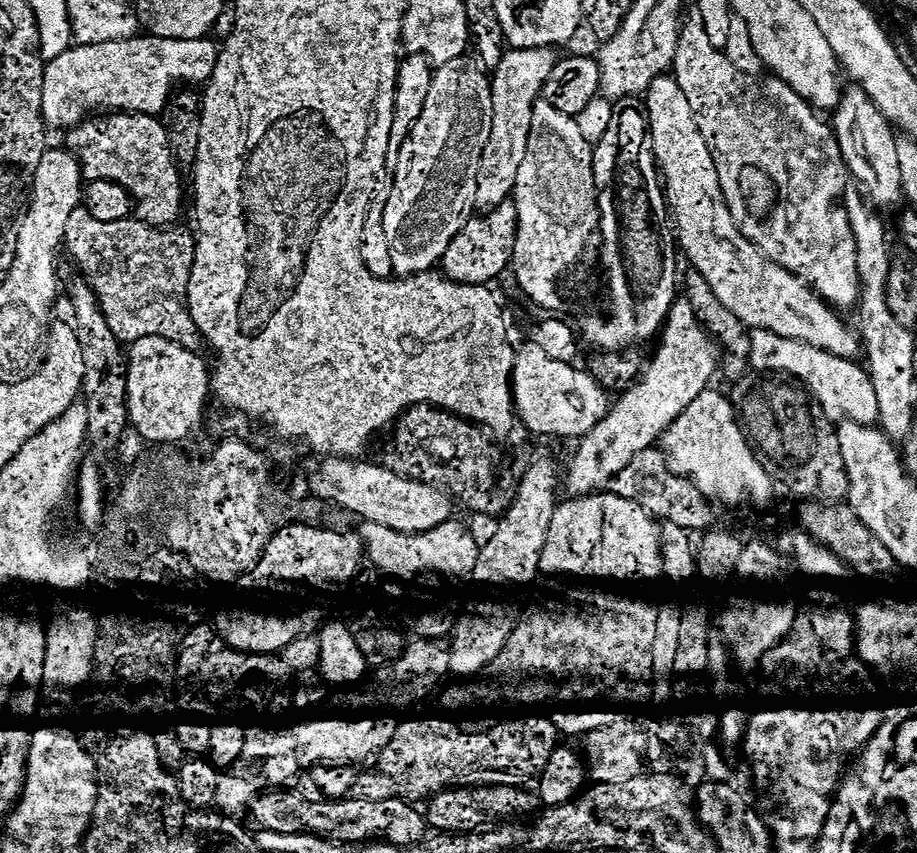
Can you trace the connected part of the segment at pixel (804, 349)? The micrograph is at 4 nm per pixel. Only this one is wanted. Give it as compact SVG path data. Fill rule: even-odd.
M753 329L748 336L750 338L750 364L756 370L776 370L786 372L802 380L809 388L807 391L811 397L820 404L825 416L834 421L834 424L843 421L856 422L860 424L875 425L879 421L879 406L873 383L867 371L855 361L844 360L824 350L816 349L802 341L786 339L772 333L769 330Z

